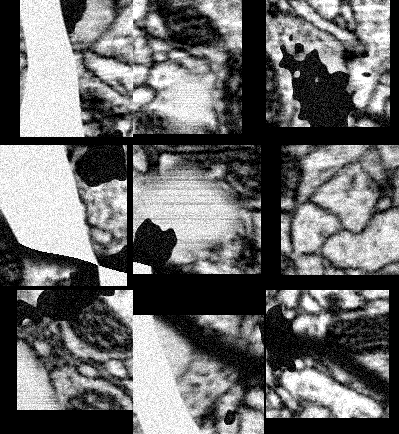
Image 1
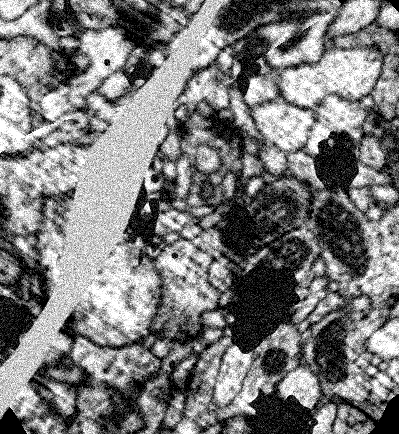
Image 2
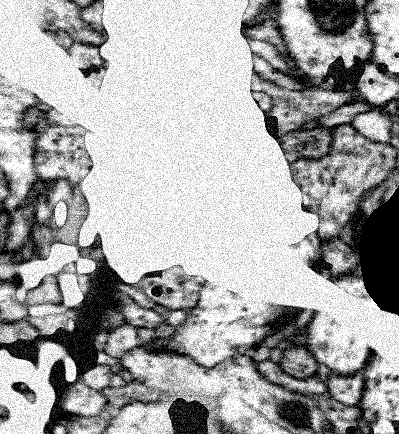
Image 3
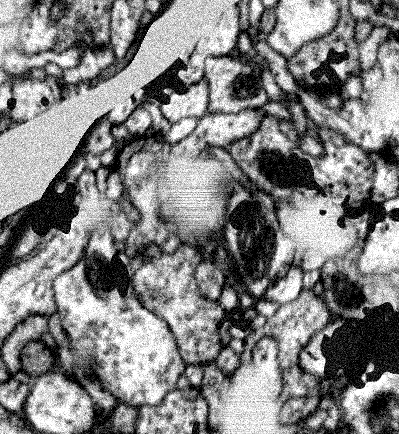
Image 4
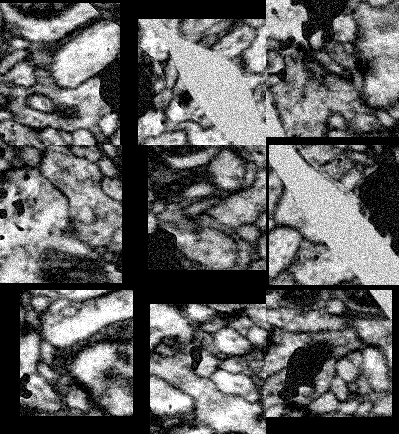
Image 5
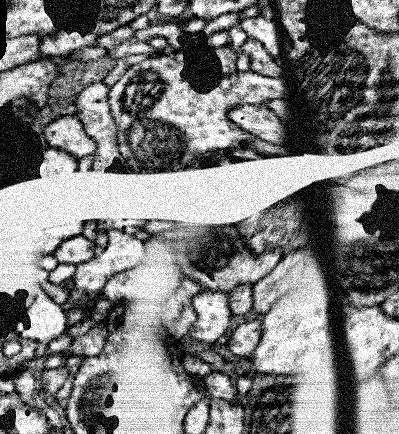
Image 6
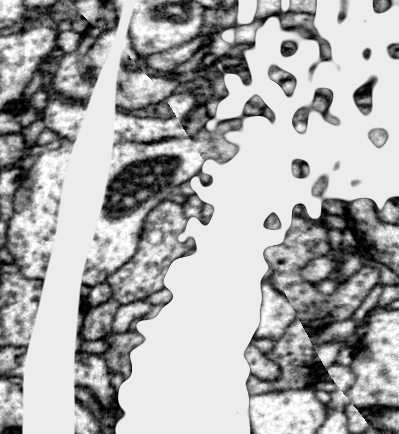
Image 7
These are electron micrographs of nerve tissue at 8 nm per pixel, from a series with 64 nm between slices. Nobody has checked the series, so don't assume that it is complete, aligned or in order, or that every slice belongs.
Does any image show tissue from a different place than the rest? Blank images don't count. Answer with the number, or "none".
6

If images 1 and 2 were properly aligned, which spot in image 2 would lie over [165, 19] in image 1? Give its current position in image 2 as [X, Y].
[319, 352]

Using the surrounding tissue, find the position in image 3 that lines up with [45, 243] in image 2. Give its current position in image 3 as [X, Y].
[244, 340]

